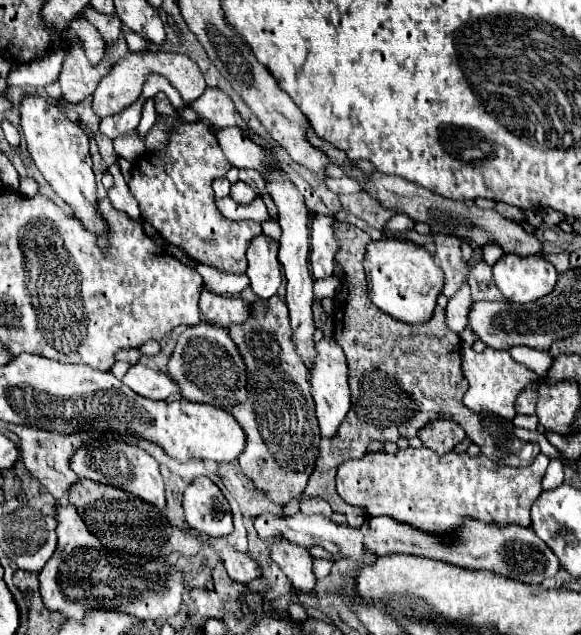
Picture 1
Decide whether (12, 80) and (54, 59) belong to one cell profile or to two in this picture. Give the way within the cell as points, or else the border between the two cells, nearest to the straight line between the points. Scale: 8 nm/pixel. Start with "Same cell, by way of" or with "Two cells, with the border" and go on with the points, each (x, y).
Same cell, by way of (54, 60)

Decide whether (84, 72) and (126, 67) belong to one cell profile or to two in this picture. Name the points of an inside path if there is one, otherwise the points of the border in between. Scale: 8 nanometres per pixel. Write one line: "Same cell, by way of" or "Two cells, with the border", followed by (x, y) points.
Two cells, with the border (93, 95), (95, 93), (95, 90), (98, 88), (99, 82), (101, 82), (101, 80), (108, 73), (110, 73), (113, 61)

